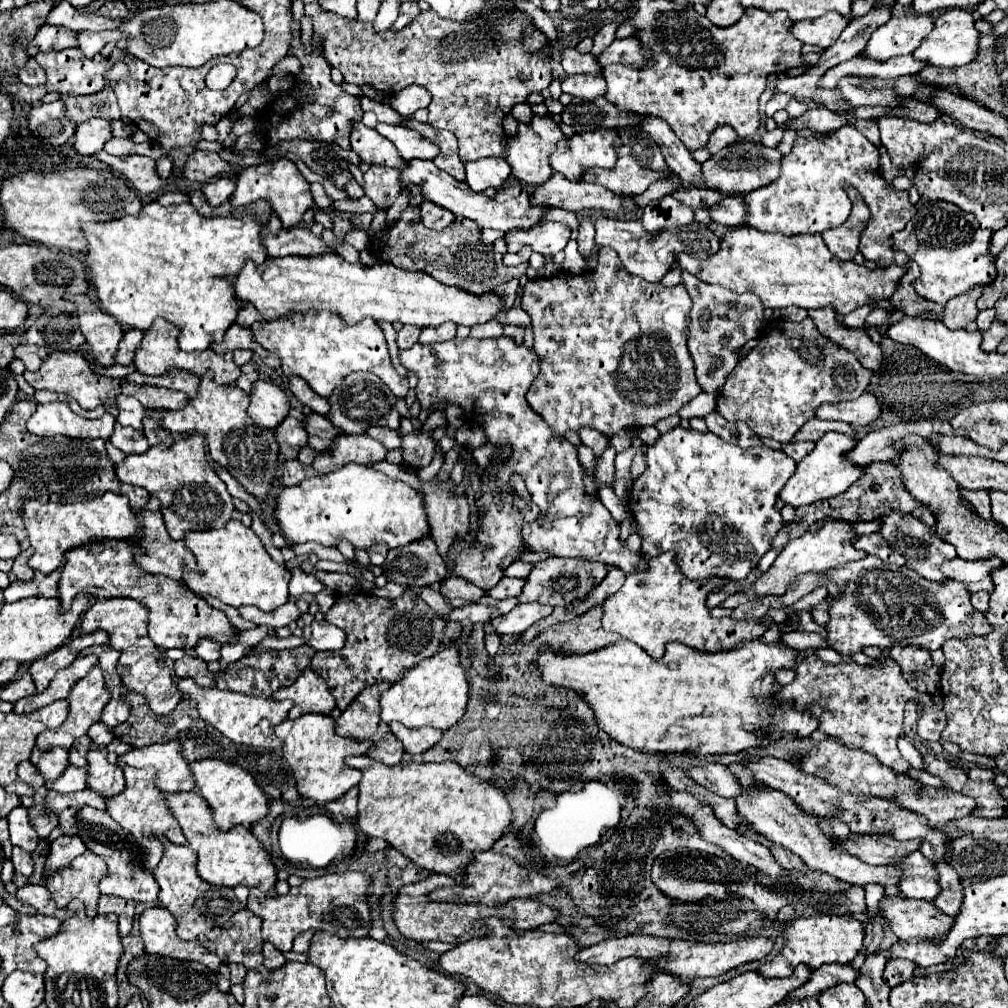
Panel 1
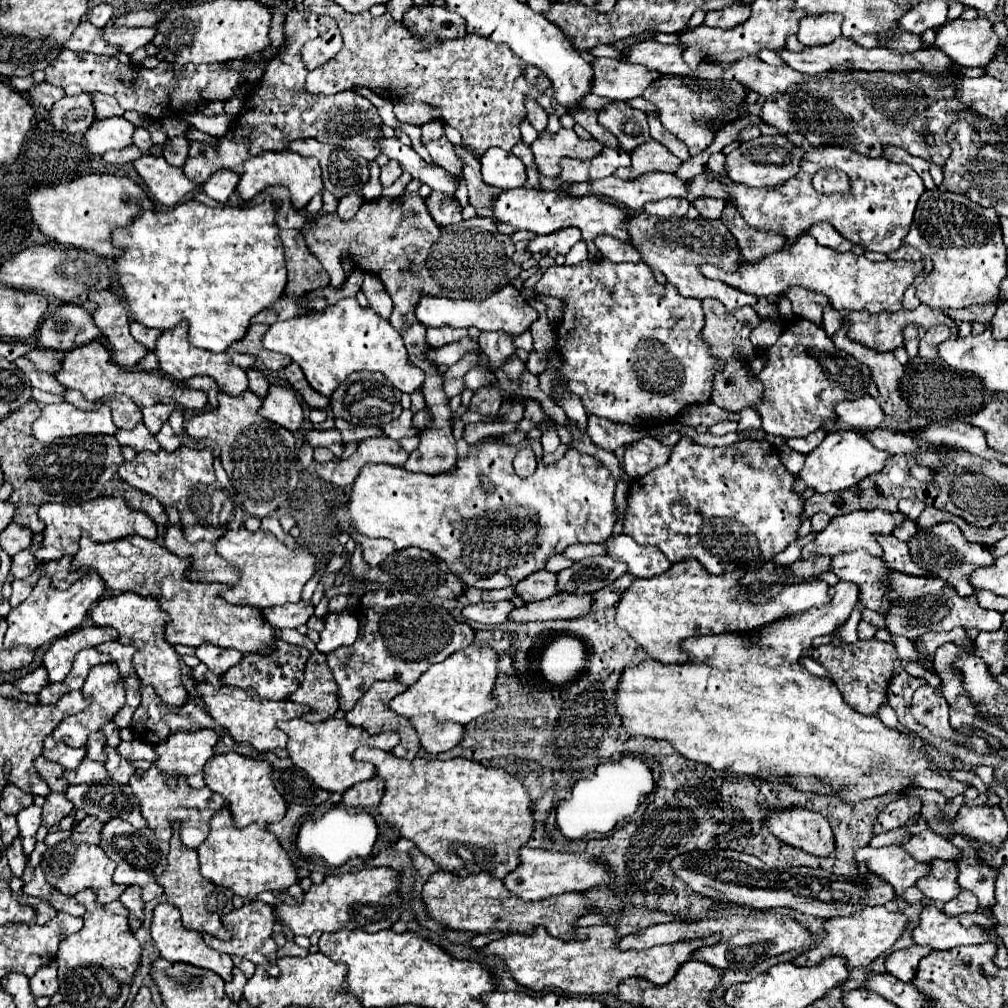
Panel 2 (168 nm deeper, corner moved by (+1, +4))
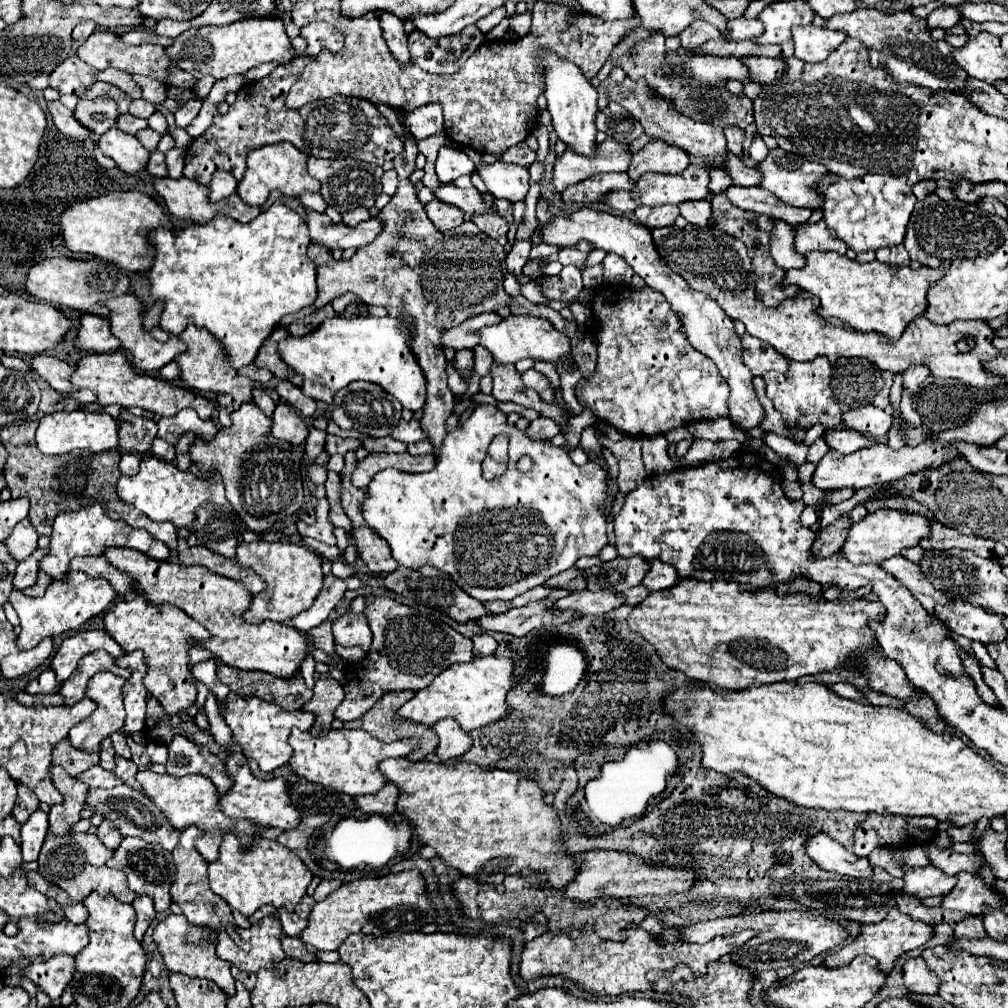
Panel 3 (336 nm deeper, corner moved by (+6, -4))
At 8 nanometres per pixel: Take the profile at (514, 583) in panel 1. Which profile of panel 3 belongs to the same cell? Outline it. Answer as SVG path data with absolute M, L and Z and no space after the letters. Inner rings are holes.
M566 570L564 574L558 574L556 578L548 578L548 582L544 582L544 586L548 588L560 588L560 590L568 590L568 592L578 592L586 588L586 580L582 570Z

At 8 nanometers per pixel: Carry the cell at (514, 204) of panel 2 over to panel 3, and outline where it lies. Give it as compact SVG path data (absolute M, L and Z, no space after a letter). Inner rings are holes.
M580 208L576 212L570 212L566 216L552 216L550 222L540 226L540 236L546 244L554 244L554 246L574 246L580 240L586 240L588 244L592 244L594 248L600 248L604 252L614 252L618 256L622 256L632 270L654 290L662 292L666 296L666 300L672 304L672 310L678 312L684 320L684 328L686 328L686 336L688 342L700 350L702 354L706 354L708 358L714 360L714 364L718 366L720 374L726 378L728 386L730 386L730 400L728 400L728 410L730 410L730 420L734 424L740 424L742 428L754 428L760 424L764 410L754 394L754 386L752 386L752 374L750 370L744 366L742 362L742 342L740 336L734 330L734 322L724 314L724 310L712 302L712 298L708 298L706 294L700 294L696 290L692 290L684 278L680 278L676 272L672 272L662 258L658 256L650 230L646 230L646 226L640 226L624 216L612 216L606 212L598 212L592 208Z

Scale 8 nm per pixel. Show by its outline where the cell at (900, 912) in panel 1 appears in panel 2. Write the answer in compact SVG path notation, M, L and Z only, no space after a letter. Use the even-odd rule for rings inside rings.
M929 906L925 912L921 912L921 924L913 930L915 944L927 944L933 950L949 950L953 946L961 944L981 944L981 942L999 942L999 934L995 932L997 920L991 918L987 912L975 912L975 914L961 914L961 916L947 916L935 906Z

